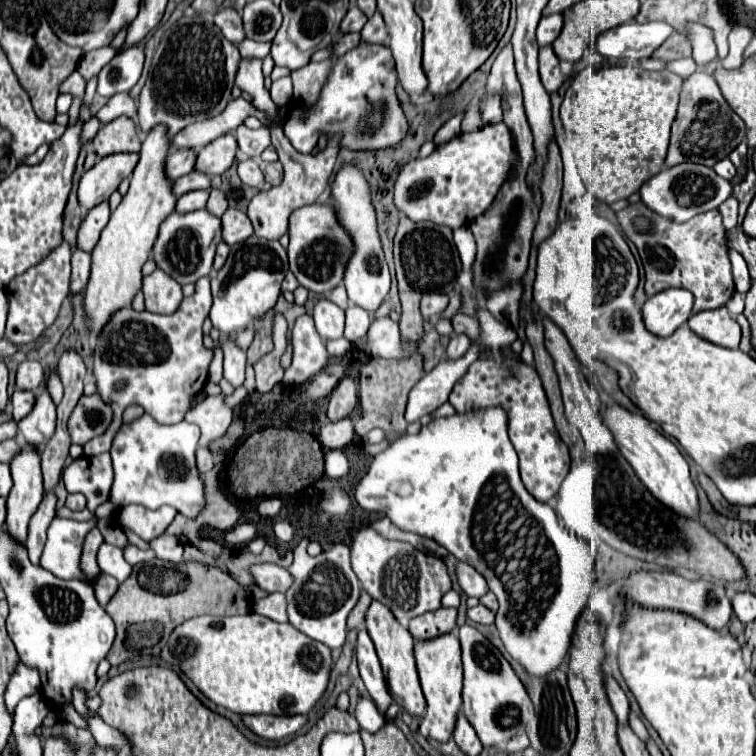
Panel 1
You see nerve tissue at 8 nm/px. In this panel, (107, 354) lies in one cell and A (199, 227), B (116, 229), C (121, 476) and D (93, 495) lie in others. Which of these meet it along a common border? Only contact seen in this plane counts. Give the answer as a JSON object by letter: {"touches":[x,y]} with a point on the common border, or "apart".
{"A":{"touches":[202,277]},"B":{"touches":[112,315]},"C":{"touches":[162,423]},"D":{"touches":[95,455]}}

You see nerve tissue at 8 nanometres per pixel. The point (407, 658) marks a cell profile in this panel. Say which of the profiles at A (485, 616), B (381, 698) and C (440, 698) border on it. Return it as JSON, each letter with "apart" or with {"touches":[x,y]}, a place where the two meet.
{"A":"apart","B":{"touches":[379,663]},"C":{"touches":[418,679]}}

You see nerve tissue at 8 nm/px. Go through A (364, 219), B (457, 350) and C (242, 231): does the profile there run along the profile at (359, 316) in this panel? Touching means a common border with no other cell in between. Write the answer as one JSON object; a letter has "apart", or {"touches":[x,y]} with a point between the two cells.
{"A":{"touches":[362,308]},"B":"apart","C":"apart"}

